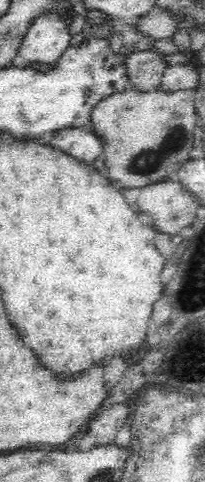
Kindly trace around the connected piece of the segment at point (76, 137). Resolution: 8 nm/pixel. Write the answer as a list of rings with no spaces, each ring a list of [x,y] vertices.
[[[90,126],[61,129],[49,144],[90,165],[103,151],[103,142],[94,131]]]

